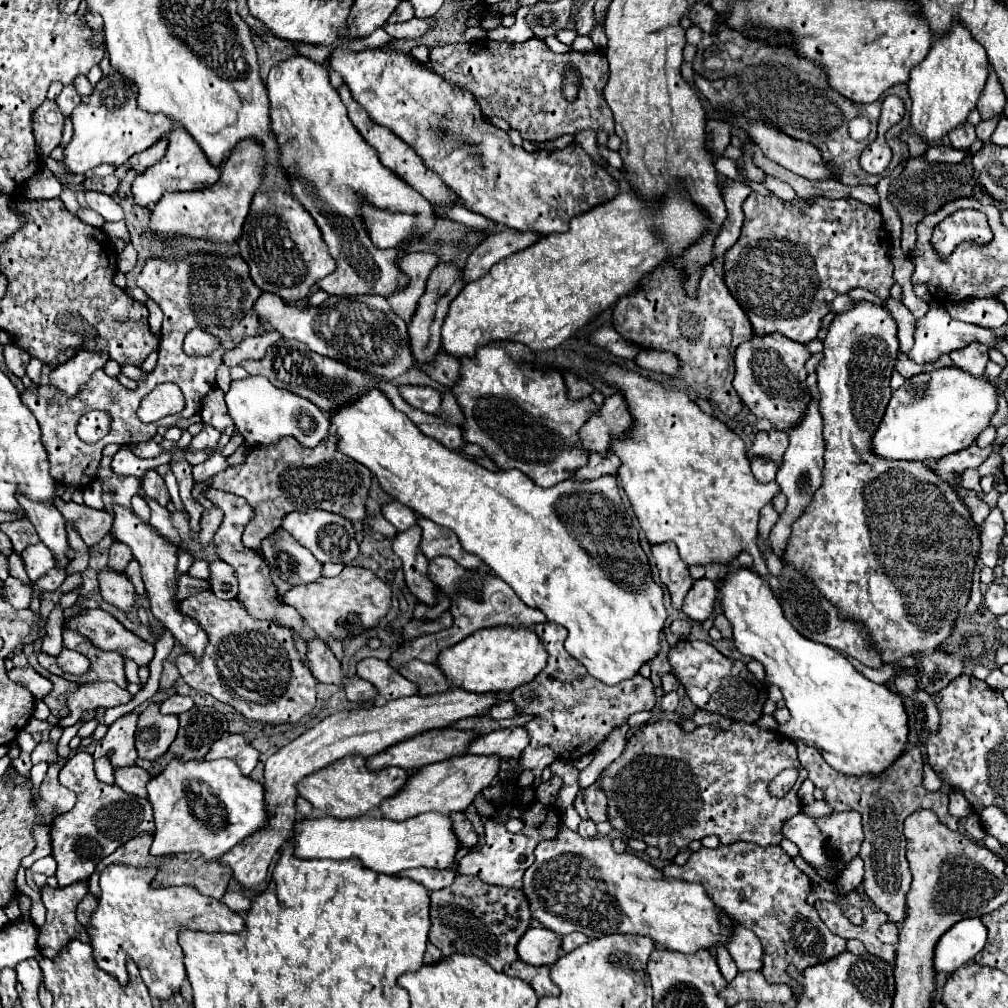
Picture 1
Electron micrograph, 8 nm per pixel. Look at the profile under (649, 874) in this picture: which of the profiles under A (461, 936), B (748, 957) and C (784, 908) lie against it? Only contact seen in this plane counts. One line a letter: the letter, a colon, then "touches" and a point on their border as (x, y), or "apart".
A: touches (528, 904)
B: touches (729, 936)
C: touches (695, 883)

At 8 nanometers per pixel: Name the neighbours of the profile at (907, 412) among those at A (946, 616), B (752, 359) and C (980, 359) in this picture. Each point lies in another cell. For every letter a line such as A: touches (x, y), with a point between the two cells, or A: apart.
A: touches (874, 433)
B: apart
C: touches (966, 371)

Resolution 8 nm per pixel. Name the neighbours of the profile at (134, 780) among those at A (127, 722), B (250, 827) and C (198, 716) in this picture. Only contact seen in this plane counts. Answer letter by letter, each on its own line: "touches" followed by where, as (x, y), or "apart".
A: touches (125, 766)
B: touches (146, 787)
C: touches (145, 769)

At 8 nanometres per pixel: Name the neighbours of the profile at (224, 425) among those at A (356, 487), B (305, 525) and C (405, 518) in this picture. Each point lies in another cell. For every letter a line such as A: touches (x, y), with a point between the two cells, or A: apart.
A: apart
B: apart
C: apart

